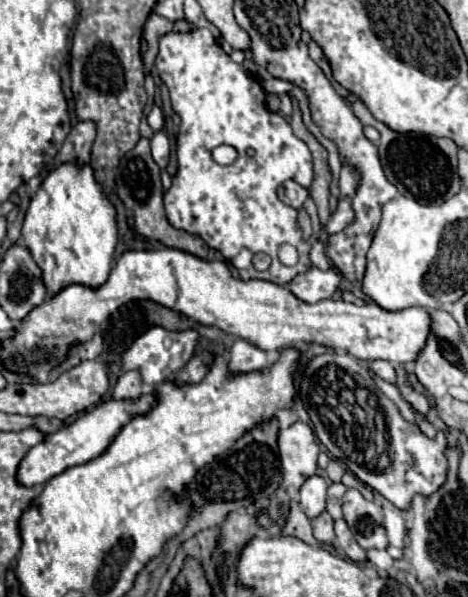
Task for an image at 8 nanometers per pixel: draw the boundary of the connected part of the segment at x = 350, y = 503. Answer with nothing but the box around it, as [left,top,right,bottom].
[343,489,383,537]

